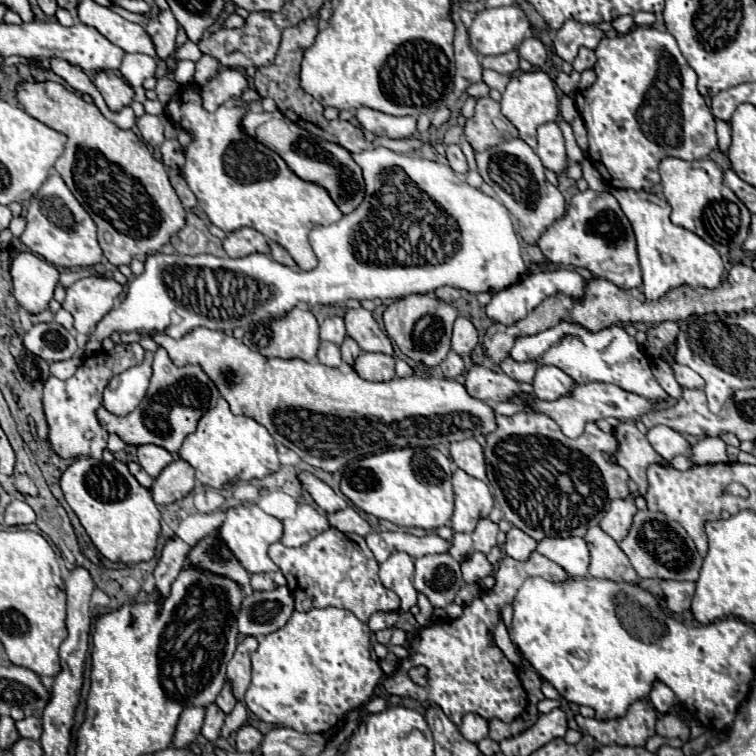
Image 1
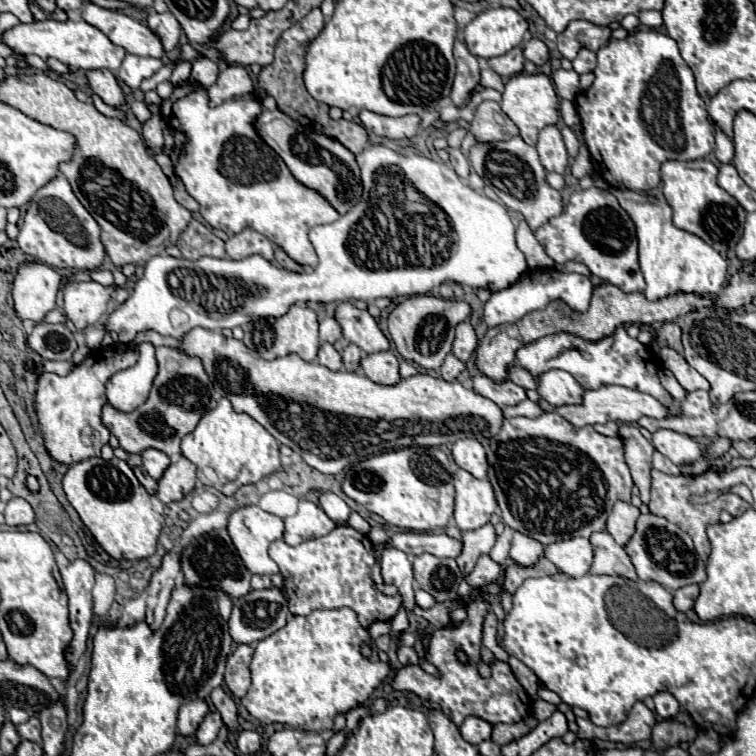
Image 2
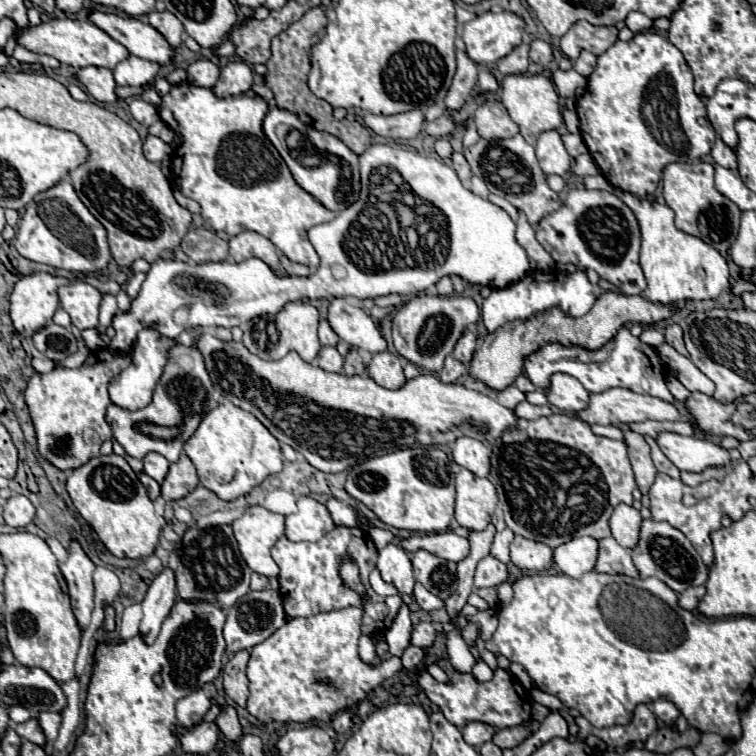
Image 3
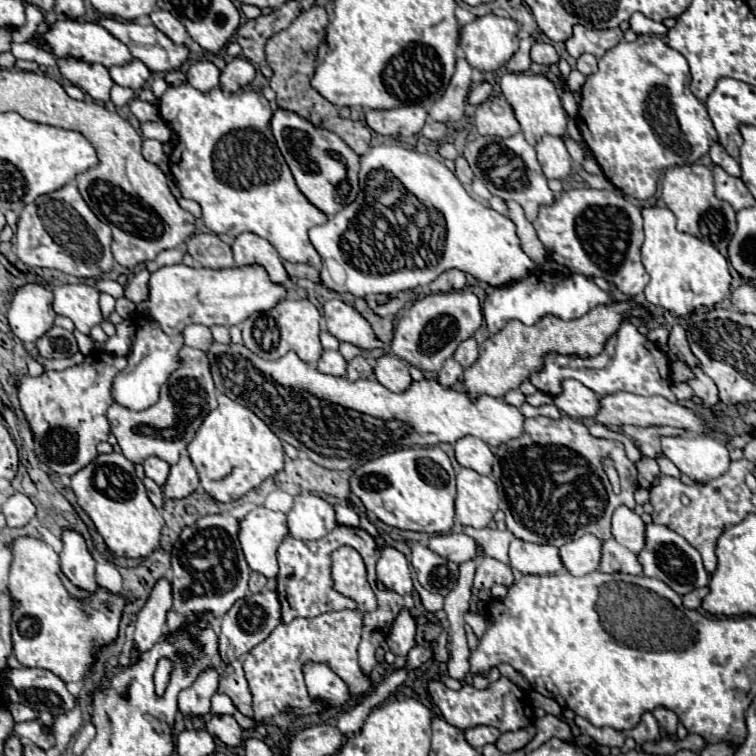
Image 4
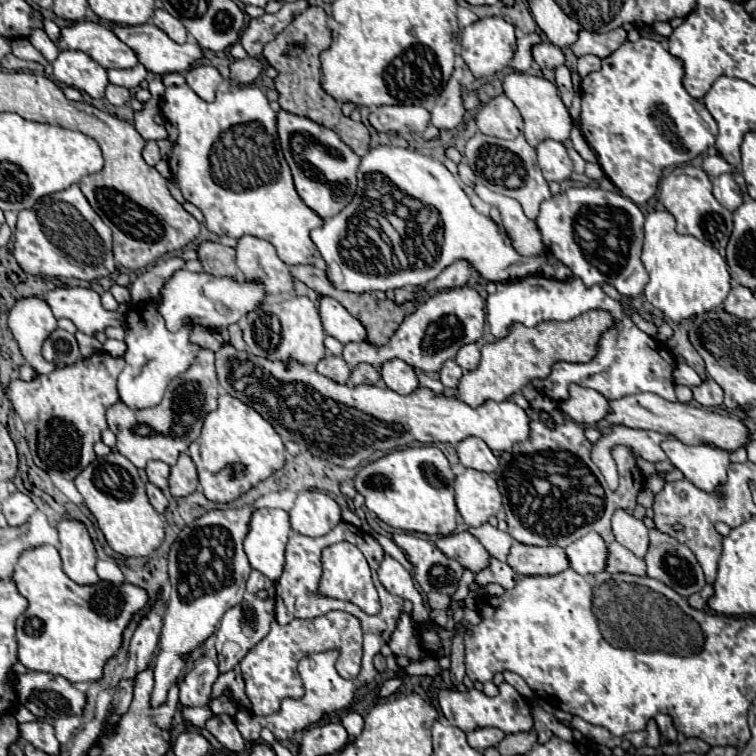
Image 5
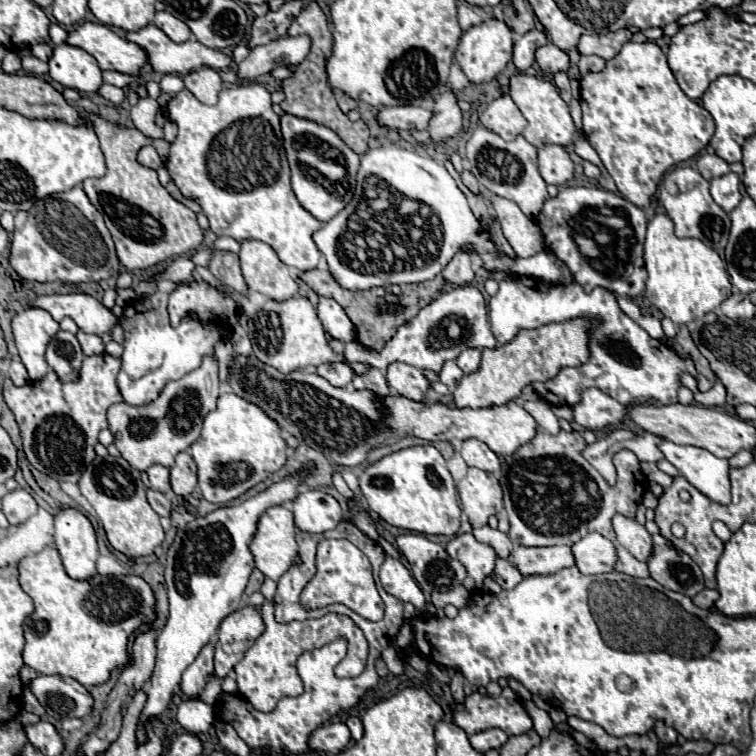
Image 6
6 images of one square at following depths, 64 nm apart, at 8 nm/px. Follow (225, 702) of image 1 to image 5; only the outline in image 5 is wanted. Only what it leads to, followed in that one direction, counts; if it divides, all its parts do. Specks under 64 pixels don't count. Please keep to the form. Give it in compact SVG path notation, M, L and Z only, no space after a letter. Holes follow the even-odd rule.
M220 714L220 716L212 716L206 726L204 726L210 734L214 734L218 738L218 742L222 746L226 746L232 752L242 752L246 748L246 742L242 738L242 734L238 732L234 720L228 714Z

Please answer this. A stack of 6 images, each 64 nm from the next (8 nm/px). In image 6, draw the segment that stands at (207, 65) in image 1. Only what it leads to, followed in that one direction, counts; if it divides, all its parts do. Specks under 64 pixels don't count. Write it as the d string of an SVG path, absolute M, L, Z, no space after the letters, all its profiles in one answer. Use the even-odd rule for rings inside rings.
M198 68L184 76L186 88L204 104L214 104L218 100L218 92L222 88L222 78L214 68Z

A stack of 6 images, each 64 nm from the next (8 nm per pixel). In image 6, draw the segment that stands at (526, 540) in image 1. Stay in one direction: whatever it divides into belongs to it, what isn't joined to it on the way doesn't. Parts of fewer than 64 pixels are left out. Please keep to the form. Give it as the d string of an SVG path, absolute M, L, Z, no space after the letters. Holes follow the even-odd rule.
M516 546L508 562L516 566L522 576L554 574L554 572L560 572L562 568L574 566L574 556L568 546L548 546L548 548Z

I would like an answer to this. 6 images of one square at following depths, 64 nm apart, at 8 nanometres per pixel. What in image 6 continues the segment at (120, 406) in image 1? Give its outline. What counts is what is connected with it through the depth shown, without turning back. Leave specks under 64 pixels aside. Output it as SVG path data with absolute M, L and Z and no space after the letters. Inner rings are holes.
M158 282L158 290L150 298L134 300L124 308L120 324L124 328L124 354L122 370L118 374L118 390L126 404L144 406L154 402L162 388L170 380L178 380L190 370L198 368L202 356L214 352L214 344L226 336L226 330L214 322L200 322L184 318L180 326L172 328L168 322L168 294L174 290L174 282Z

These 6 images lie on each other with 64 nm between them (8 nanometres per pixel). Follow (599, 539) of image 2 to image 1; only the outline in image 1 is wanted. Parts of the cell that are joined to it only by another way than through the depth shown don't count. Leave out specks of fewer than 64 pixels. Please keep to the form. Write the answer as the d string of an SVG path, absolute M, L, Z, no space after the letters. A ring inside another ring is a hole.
M600 526L590 528L584 540L588 542L590 548L590 568L588 568L590 576L604 580L622 580L622 582L638 580L638 574L626 560L626 554L606 532L602 532Z

